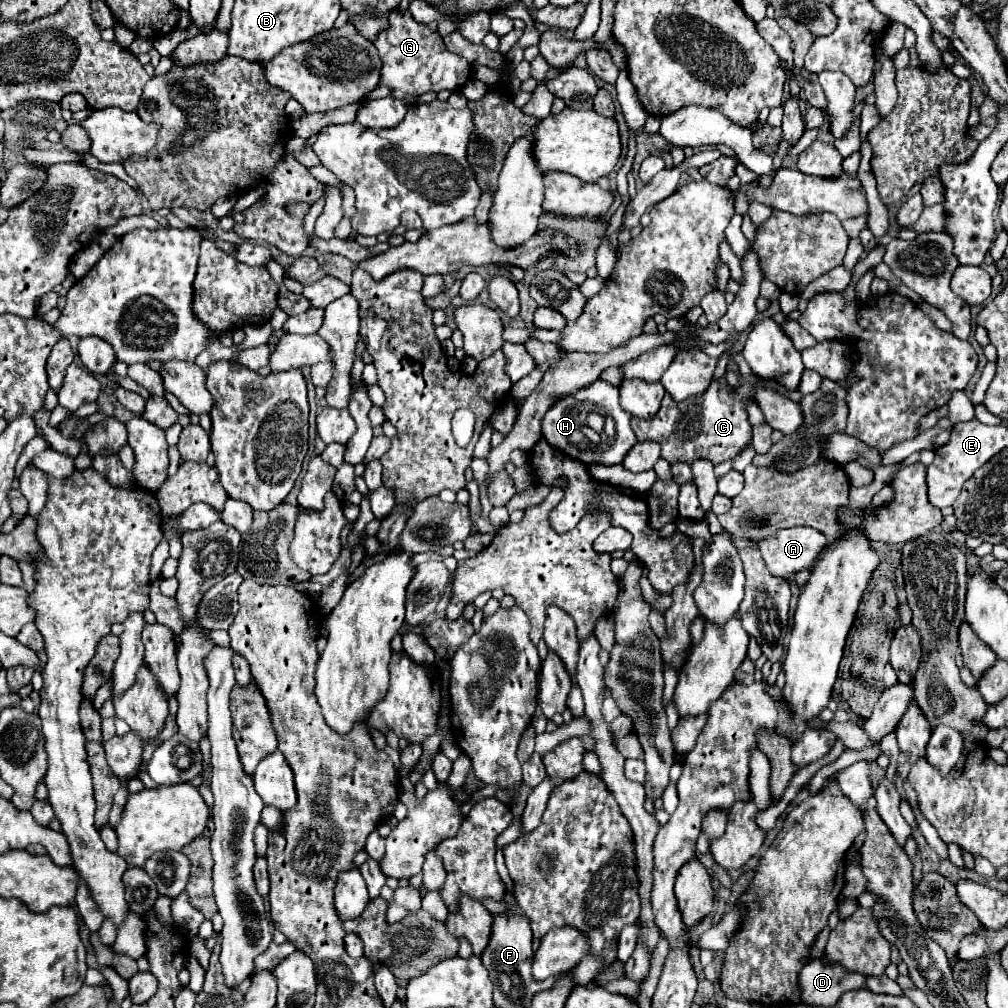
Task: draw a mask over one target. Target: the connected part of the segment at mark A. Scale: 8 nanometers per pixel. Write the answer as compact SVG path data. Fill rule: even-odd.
M811 526L777 530L757 542L761 556L773 576L789 578L799 570L809 570L825 546L825 536Z

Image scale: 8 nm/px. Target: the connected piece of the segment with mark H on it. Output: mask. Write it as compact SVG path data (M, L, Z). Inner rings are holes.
M597 380L591 386L579 390L575 396L567 396L567 398L555 402L547 410L547 414L543 418L543 438L551 446L563 450L571 458L577 458L585 464L613 466L613 464L621 464L625 454L637 442L637 438L629 426L629 420L631 420L631 416L625 410L621 410L621 406L619 406L619 390L615 386L609 386L603 380ZM589 414L601 414L603 418L611 418L615 432L605 434L605 432L591 430L587 424Z

